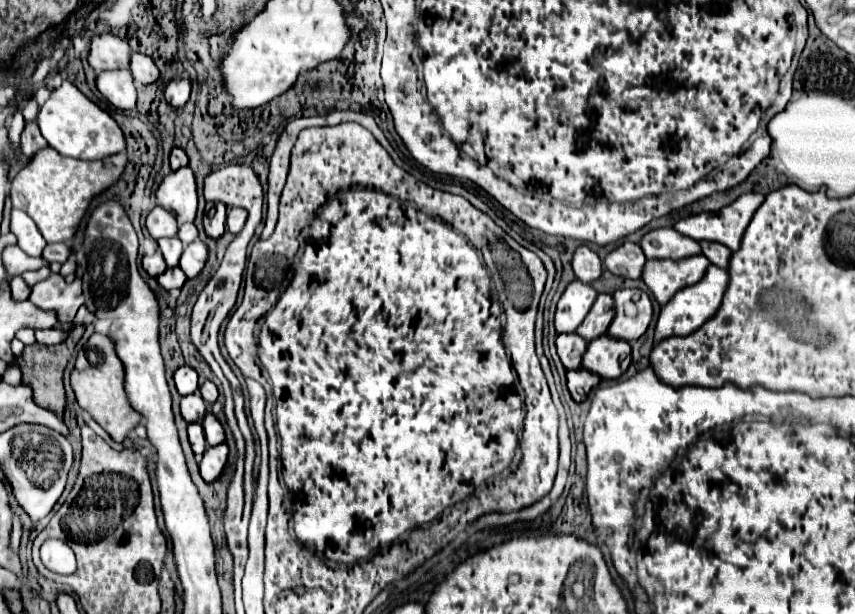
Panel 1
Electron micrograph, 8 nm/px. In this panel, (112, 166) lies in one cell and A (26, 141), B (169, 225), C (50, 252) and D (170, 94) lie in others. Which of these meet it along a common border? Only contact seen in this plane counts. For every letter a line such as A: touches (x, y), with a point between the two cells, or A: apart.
A: touches (37, 151)
B: apart
C: touches (57, 242)
D: apart

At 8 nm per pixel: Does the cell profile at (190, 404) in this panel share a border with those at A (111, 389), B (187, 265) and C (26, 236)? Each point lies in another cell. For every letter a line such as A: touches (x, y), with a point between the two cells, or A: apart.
A: apart
B: apart
C: apart

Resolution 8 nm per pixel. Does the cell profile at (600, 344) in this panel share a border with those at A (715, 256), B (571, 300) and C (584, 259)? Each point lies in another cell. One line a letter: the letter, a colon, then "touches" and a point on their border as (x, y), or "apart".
A: apart
B: apart
C: apart

